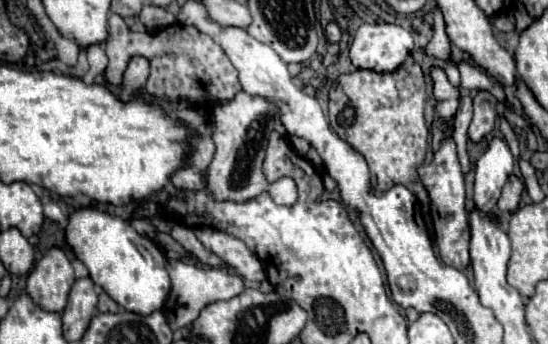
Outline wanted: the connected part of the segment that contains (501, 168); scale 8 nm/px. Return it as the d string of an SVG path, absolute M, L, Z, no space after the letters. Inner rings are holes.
M493 137L475 163L475 207L491 213L497 207L501 187L511 175L515 159L503 137Z

